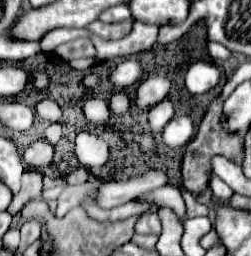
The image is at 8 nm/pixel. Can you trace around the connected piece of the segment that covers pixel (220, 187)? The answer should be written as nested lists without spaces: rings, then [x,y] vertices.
[[[214,172],[211,173],[211,178],[209,180],[209,188],[213,190],[213,194],[215,196],[219,196],[221,200],[227,200],[231,194],[233,194],[233,190],[217,176]]]

